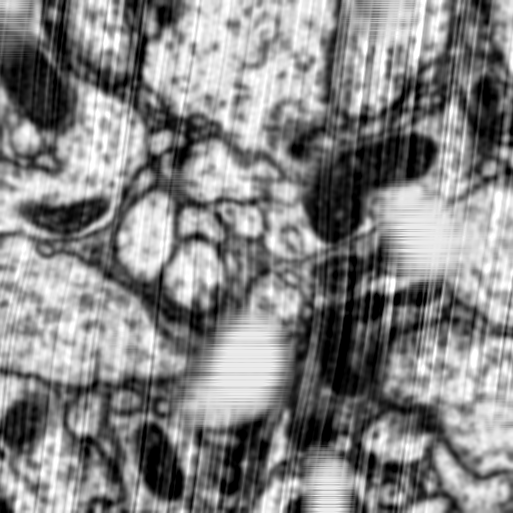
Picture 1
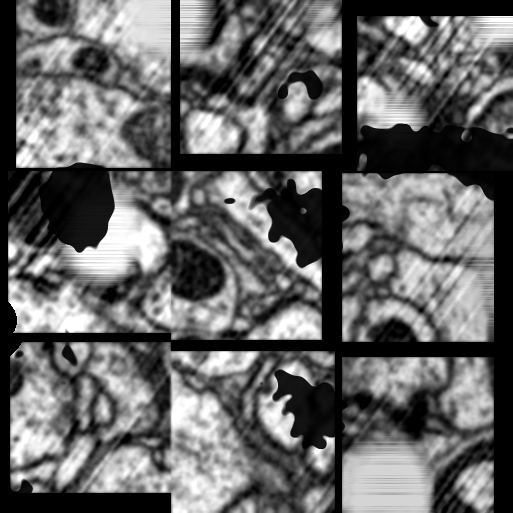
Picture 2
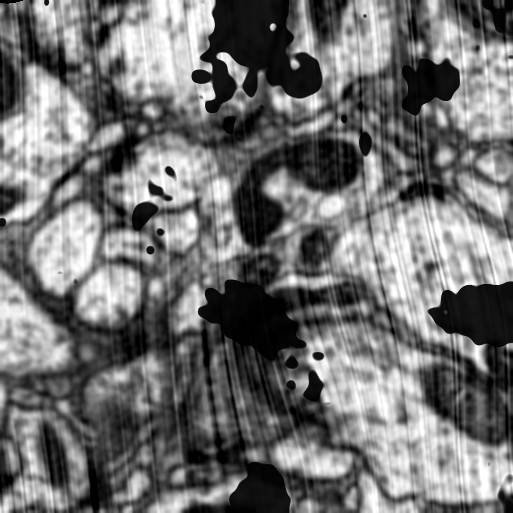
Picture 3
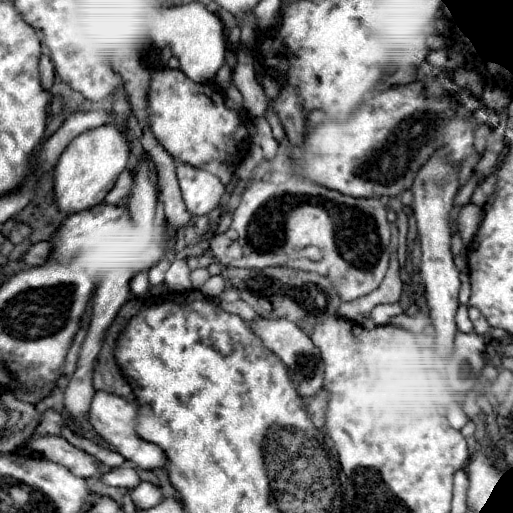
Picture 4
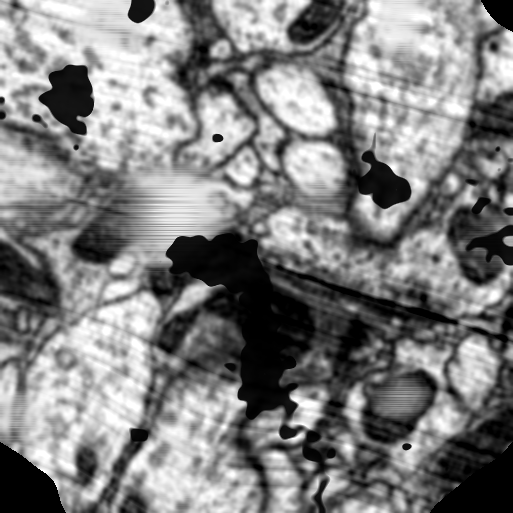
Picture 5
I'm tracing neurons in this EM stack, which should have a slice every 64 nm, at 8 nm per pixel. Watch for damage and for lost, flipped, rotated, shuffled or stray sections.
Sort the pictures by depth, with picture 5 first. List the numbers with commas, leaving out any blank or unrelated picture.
5, 1, 3, 2, 4

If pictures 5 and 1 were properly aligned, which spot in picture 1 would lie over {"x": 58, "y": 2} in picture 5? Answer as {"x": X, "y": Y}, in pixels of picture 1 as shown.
{"x": 210, "y": 9}

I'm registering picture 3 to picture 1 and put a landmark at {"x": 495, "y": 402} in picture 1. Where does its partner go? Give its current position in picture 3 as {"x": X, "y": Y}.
{"x": 412, "y": 424}

